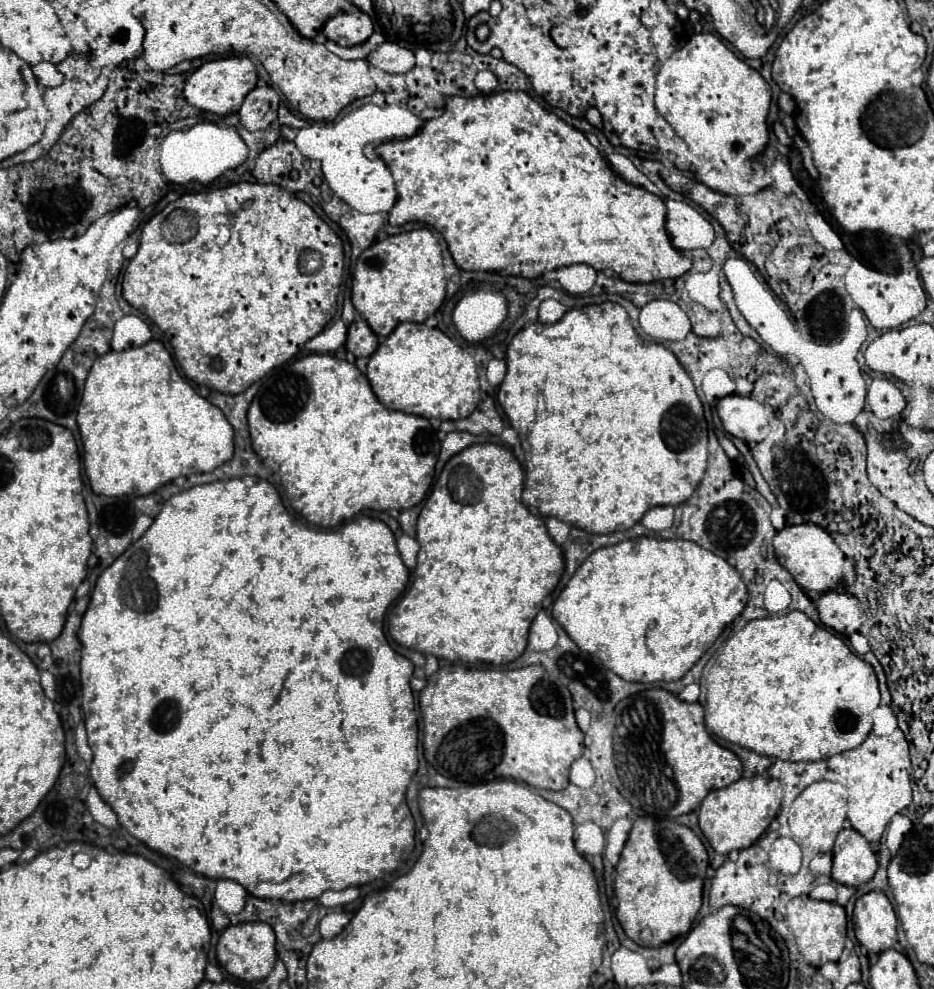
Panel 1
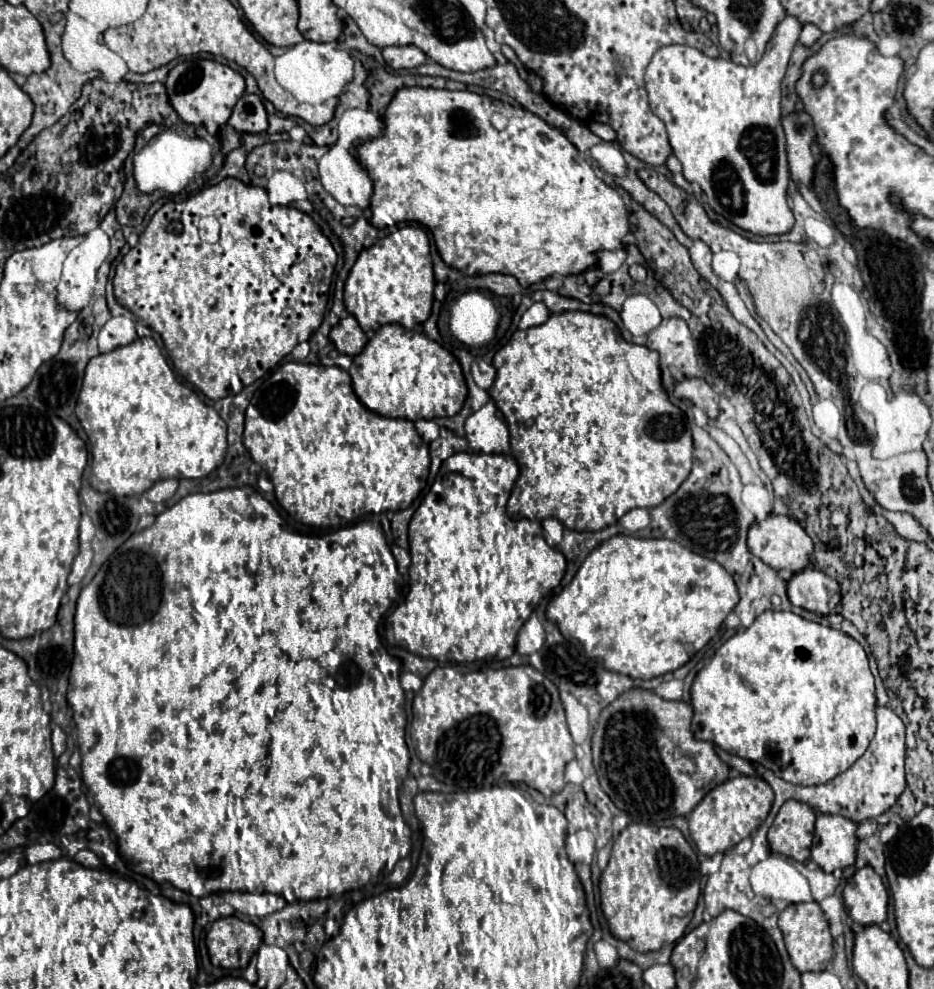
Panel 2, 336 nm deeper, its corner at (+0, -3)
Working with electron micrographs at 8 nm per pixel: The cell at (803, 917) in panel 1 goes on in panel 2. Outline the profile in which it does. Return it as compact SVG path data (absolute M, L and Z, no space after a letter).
M809 901L809 903L797 903L789 905L781 915L779 915L779 927L785 937L785 945L791 957L791 963L801 971L825 971L831 965L833 959L833 937L829 931L829 923L825 919L825 913L821 911L819 903Z

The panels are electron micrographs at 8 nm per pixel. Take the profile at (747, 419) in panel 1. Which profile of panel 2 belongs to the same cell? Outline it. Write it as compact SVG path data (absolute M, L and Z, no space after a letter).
M685 379L683 383L677 383L675 395L701 407L709 415L711 421L719 419L719 415L721 415L719 393L711 385L707 385L705 379Z

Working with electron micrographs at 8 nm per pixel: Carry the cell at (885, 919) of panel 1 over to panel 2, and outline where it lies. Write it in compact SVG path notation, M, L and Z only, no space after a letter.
M859 869L843 889L847 915L861 927L881 925L887 919L887 889L881 877L871 869Z

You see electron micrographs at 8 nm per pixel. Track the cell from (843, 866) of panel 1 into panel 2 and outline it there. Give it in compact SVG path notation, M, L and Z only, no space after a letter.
M821 815L815 823L811 859L825 871L845 869L857 859L857 825L841 815Z

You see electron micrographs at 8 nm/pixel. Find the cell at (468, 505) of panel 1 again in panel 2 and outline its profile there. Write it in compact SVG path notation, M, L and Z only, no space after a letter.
M455 453L451 455L451 459L445 459L441 465L441 471L435 479L435 483L431 485L429 493L423 497L423 503L419 505L419 509L415 511L411 523L409 523L409 551L411 551L411 567L409 567L409 577L411 577L411 589L405 597L405 601L401 605L395 607L393 613L389 613L389 617L385 619L385 631L382 638L383 645L388 648L390 645L390 631L395 633L395 641L397 645L401 645L403 649L425 657L425 659L437 659L439 663L471 663L477 659L507 659L515 653L515 639L519 629L523 627L523 623L527 621L530 610L549 593L553 591L563 575L565 575L565 555L555 549L549 547L543 539L543 529L540 522L526 520L527 523L513 523L507 513L505 513L505 505L507 499L511 495L511 489L515 485L515 479L519 477L519 467L515 463L515 459L511 455L487 455L487 453Z

